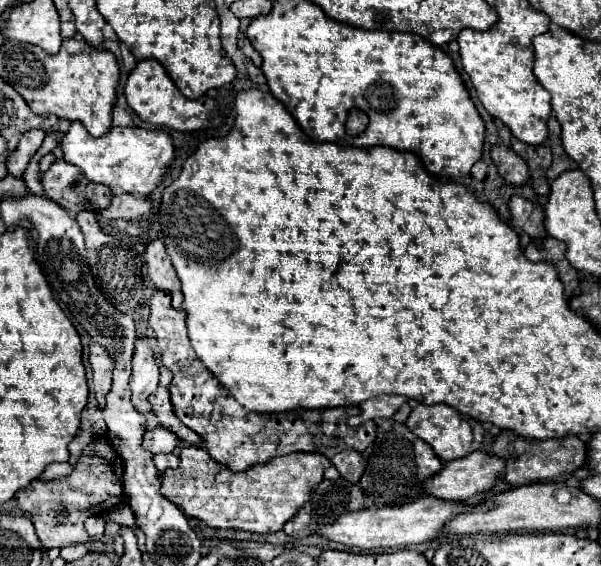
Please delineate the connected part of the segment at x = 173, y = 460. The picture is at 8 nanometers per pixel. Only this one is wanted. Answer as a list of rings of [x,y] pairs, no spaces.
[[[158,454],[158,456],[154,456],[154,464],[156,464],[156,468],[160,470],[160,472],[164,472],[166,468],[170,468],[170,466],[178,466],[178,456],[176,454]]]

